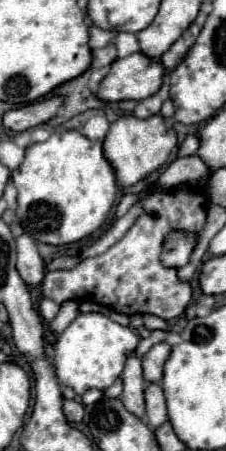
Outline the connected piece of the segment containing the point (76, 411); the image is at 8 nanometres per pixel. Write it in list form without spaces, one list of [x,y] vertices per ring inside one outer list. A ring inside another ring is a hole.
[[[64,400],[64,414],[68,422],[82,422],[84,406],[78,400]]]

